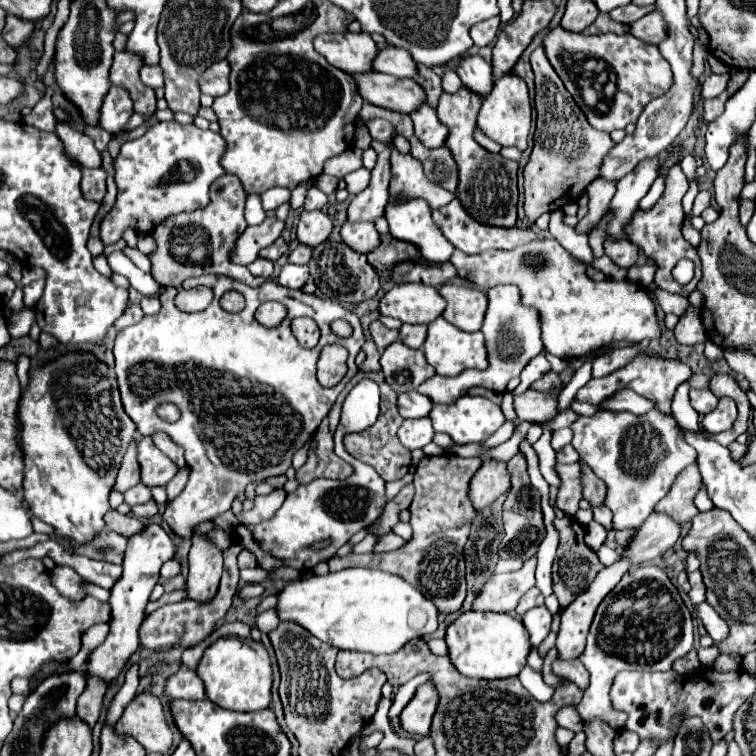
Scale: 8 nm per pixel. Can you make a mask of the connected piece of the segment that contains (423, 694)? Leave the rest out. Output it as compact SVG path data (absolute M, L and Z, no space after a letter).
M434 682L422 684L400 714L402 728L414 736L428 736L438 702L440 702L440 696Z

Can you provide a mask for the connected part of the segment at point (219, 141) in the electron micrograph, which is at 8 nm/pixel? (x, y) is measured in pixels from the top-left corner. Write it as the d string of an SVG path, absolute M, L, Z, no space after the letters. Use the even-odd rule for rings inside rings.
M158 122L154 124L142 138L130 140L122 146L118 158L116 158L116 186L118 196L114 208L102 218L100 222L100 238L104 244L118 242L126 228L134 228L136 232L142 232L142 226L148 226L148 234L162 224L168 216L180 214L180 212L192 212L198 208L204 208L210 202L208 190L216 178L226 174L226 170L220 166L220 158L224 156L226 142L220 134L212 130L200 130L196 124L184 126L178 122Z

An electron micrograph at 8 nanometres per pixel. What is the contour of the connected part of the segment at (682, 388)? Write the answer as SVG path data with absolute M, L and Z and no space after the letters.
M682 382L678 388L676 388L676 394L674 394L674 400L672 400L672 414L676 418L676 422L690 430L690 432L696 432L700 430L698 426L698 414L696 410L688 404L688 390L690 390L690 382Z

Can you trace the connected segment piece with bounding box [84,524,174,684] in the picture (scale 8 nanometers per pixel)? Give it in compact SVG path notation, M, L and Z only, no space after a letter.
M148 524L142 532L128 538L128 548L122 562L122 576L110 590L110 632L106 640L84 662L84 674L88 678L100 678L112 682L124 670L128 658L138 650L138 628L144 620L144 608L152 588L158 582L158 572L166 560L174 556L174 542L158 524Z

